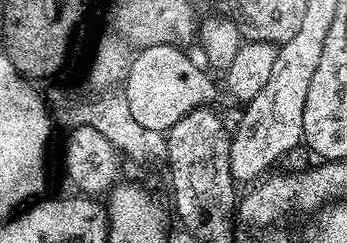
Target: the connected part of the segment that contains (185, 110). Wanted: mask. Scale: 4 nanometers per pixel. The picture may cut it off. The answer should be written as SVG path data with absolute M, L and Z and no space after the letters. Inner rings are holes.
M148 45L130 60L123 79L123 96L131 116L142 127L166 133L185 115L215 103L217 87L211 79L213 77L185 52L176 45Z

